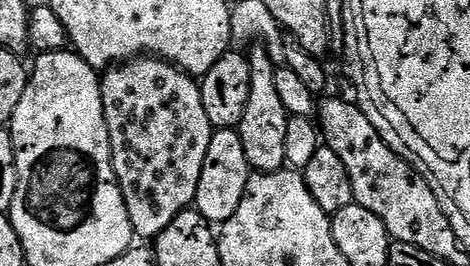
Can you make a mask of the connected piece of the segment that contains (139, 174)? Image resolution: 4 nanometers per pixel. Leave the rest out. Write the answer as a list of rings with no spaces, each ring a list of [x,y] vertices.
[[[142,55],[104,70],[101,94],[103,115],[111,139],[113,170],[121,185],[131,227],[138,238],[156,239],[197,199],[199,175],[203,175],[203,159],[207,159],[207,147],[215,132],[213,124],[207,119],[207,111],[203,111],[201,86],[176,65],[170,65],[160,57]]]

